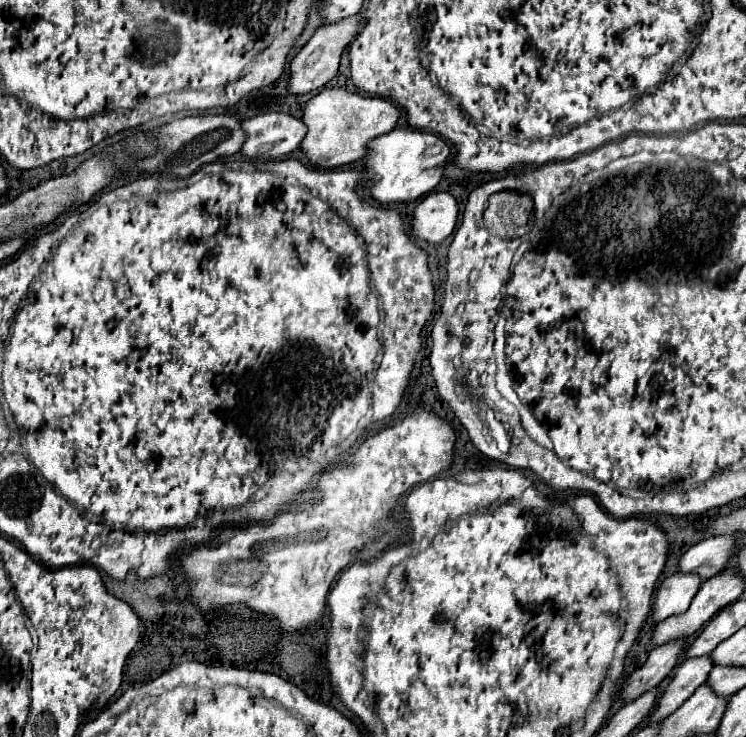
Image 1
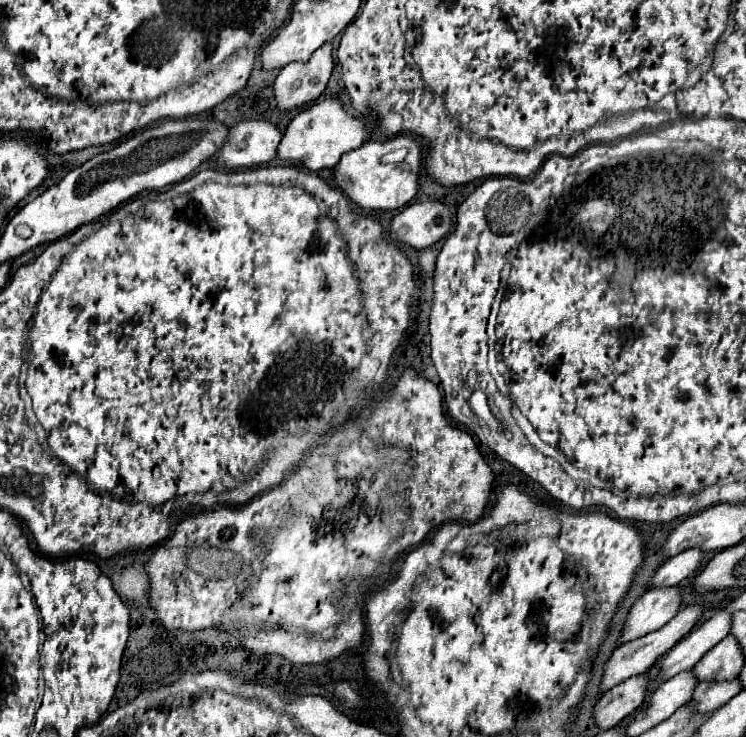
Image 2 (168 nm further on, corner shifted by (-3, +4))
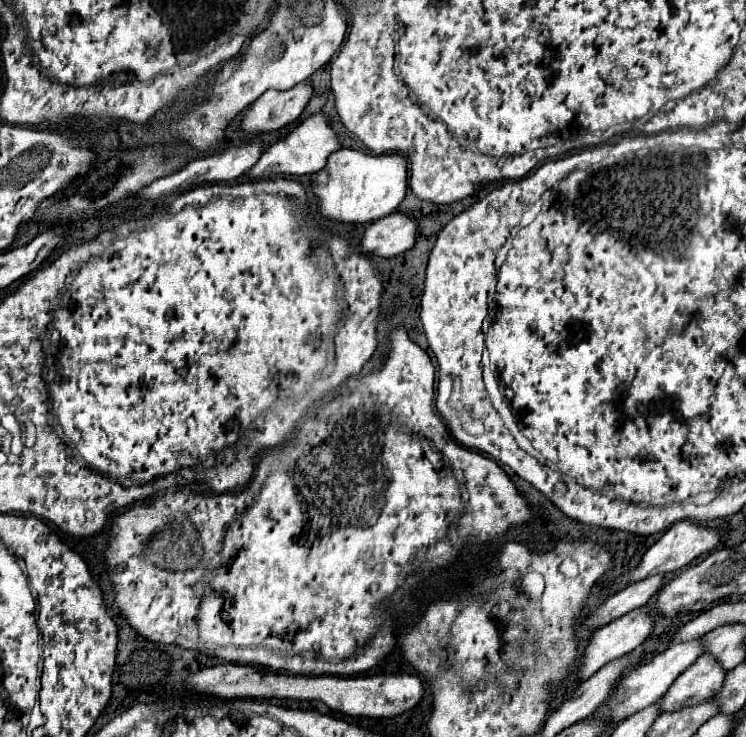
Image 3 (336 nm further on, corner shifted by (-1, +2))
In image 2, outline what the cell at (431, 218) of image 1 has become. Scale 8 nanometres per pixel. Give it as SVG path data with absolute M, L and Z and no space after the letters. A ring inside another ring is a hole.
M440 201L408 205L390 221L390 239L414 249L426 249L444 237L452 227L450 211Z

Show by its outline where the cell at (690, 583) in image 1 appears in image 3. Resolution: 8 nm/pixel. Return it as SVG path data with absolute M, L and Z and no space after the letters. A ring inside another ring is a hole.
M646 605L600 627L586 647L578 677L588 679L600 667L604 667L604 663L610 663L612 659L630 653L632 649L644 643L644 639L652 633L652 629L654 629L654 615Z

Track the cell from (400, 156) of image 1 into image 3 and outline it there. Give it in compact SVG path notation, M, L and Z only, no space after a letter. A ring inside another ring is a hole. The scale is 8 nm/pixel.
M340 149L328 157L328 165L320 173L312 175L312 189L324 217L344 223L376 221L390 215L406 197L406 159L400 153L370 155L358 149Z

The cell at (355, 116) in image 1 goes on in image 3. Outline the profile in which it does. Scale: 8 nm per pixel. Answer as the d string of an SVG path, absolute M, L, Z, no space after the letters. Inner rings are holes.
M316 113L316 115L310 115L306 121L302 121L284 139L270 145L262 153L260 161L250 169L248 177L266 179L266 177L272 177L272 175L312 175L312 173L318 173L320 169L324 169L330 153L338 151L340 147L342 147L340 139L334 133L332 125L328 123L328 117L324 113Z

